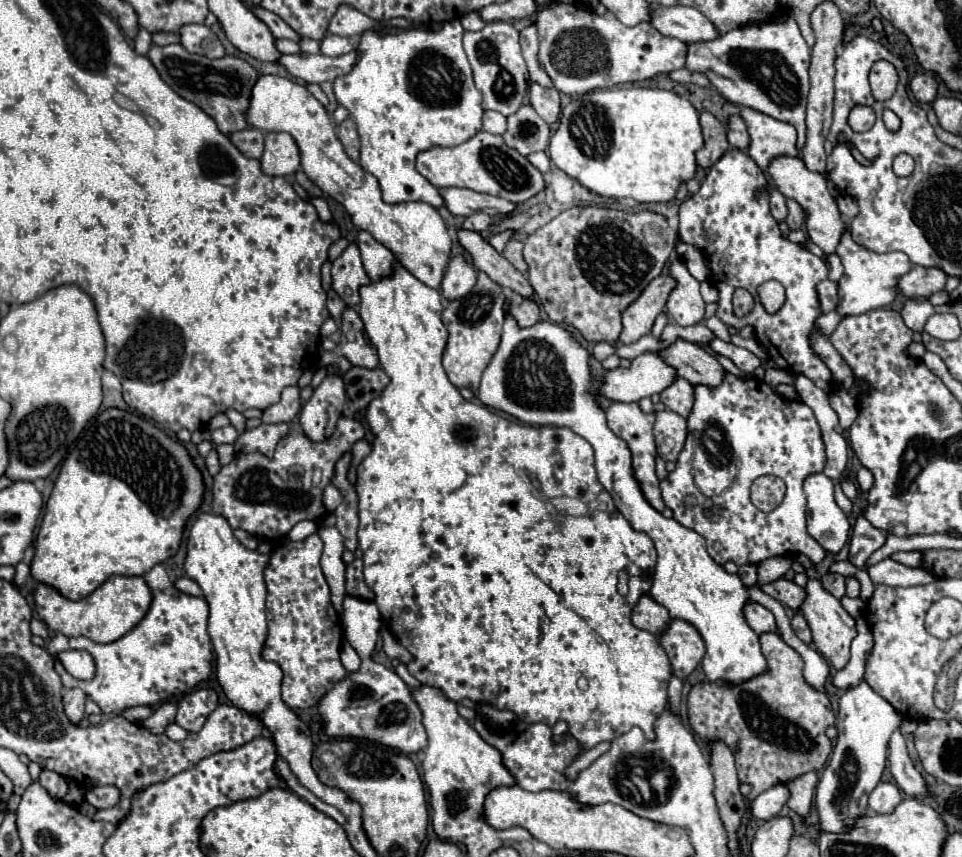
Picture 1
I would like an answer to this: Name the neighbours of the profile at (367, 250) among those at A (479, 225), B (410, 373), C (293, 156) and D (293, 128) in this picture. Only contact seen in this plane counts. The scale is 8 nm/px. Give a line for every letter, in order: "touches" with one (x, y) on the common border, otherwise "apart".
A: apart
B: touches (384, 275)
C: apart
D: touches (379, 242)

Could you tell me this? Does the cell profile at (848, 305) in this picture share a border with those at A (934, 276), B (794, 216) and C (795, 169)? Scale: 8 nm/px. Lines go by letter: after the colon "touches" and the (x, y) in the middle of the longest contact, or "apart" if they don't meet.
A: touches (899, 277)
B: apart
C: touches (839, 241)

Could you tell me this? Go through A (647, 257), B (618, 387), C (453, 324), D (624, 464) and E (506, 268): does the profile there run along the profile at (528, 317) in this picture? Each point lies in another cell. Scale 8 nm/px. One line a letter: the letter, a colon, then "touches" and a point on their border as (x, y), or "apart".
A: touches (538, 303)
B: apart
C: touches (506, 303)
D: touches (518, 325)
E: touches (520, 295)

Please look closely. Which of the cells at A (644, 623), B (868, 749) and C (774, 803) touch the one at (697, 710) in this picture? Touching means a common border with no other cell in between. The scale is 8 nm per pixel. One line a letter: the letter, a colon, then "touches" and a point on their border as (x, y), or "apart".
A: apart
B: touches (828, 757)
C: touches (764, 791)

